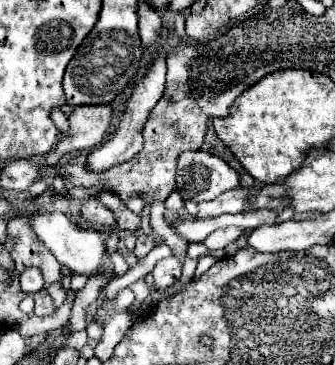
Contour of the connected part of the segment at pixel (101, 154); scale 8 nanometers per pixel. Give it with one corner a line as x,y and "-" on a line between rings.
158,54
148,72
144,74
144,78
132,88
132,94
130,98
126,100
124,104
124,114
120,116
120,122
116,126
116,130
112,132
112,136
108,138
108,142
104,142
102,146
98,146
96,150
92,150
90,158
88,158
88,168
92,172
104,172
116,164
122,164
126,160
130,160
134,154
138,154
144,146
144,140
142,140
142,128
146,124
146,118
150,114
150,110
156,106
156,102
162,98
164,94
164,84
166,84
166,54

